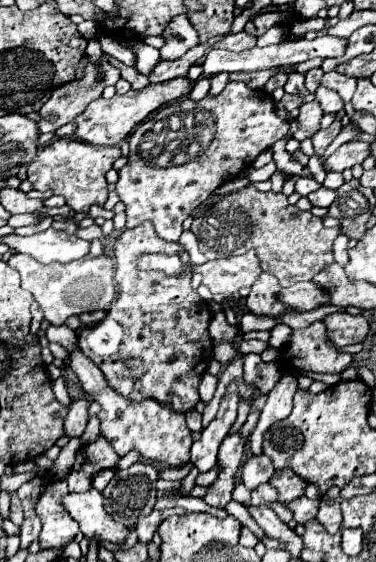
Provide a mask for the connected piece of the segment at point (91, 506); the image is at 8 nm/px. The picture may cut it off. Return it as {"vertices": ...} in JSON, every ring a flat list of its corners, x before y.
{"vertices":[[95,488,83,494,67,494,61,498,61,504,69,516,79,522,85,538,105,540,113,544,123,544,129,530,123,524,117,524,103,508,103,496]]}

